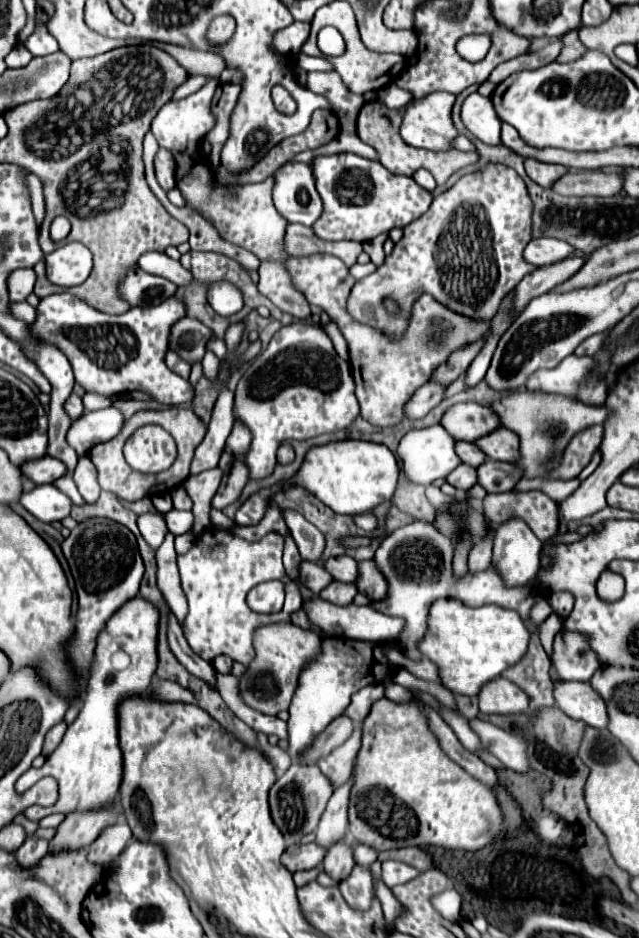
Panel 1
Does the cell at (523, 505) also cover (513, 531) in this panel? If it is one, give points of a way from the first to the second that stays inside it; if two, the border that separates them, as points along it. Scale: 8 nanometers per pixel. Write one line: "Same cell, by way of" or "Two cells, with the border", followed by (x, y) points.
Two cells, with the border (494, 527), (502, 525), (503, 523), (508, 523), (511, 519), (520, 519), (529, 526), (529, 529), (533, 531), (533, 533), (544, 544)

